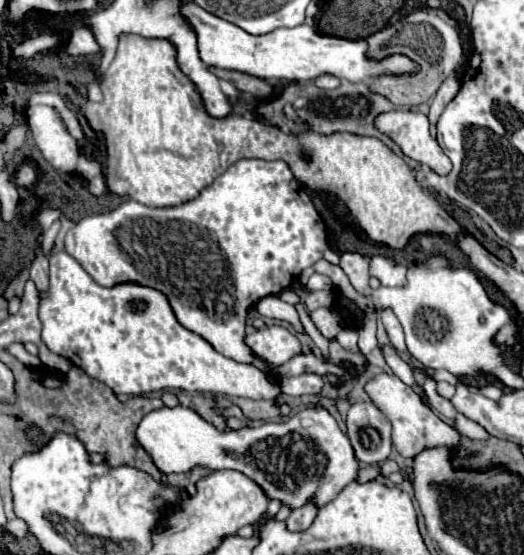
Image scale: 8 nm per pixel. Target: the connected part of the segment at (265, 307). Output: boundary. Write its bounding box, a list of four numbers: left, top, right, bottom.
[256,295,305,332]

